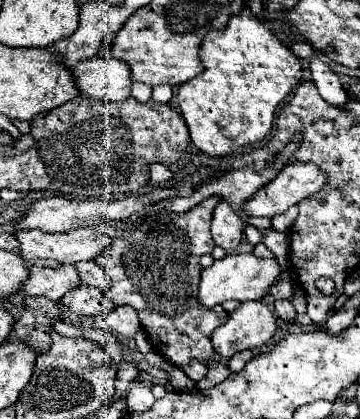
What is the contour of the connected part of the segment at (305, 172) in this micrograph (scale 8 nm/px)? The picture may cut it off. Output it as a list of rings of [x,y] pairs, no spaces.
[[[290,163],[278,177],[266,183],[244,205],[248,217],[276,217],[290,205],[314,195],[326,183],[326,175],[314,163]]]

